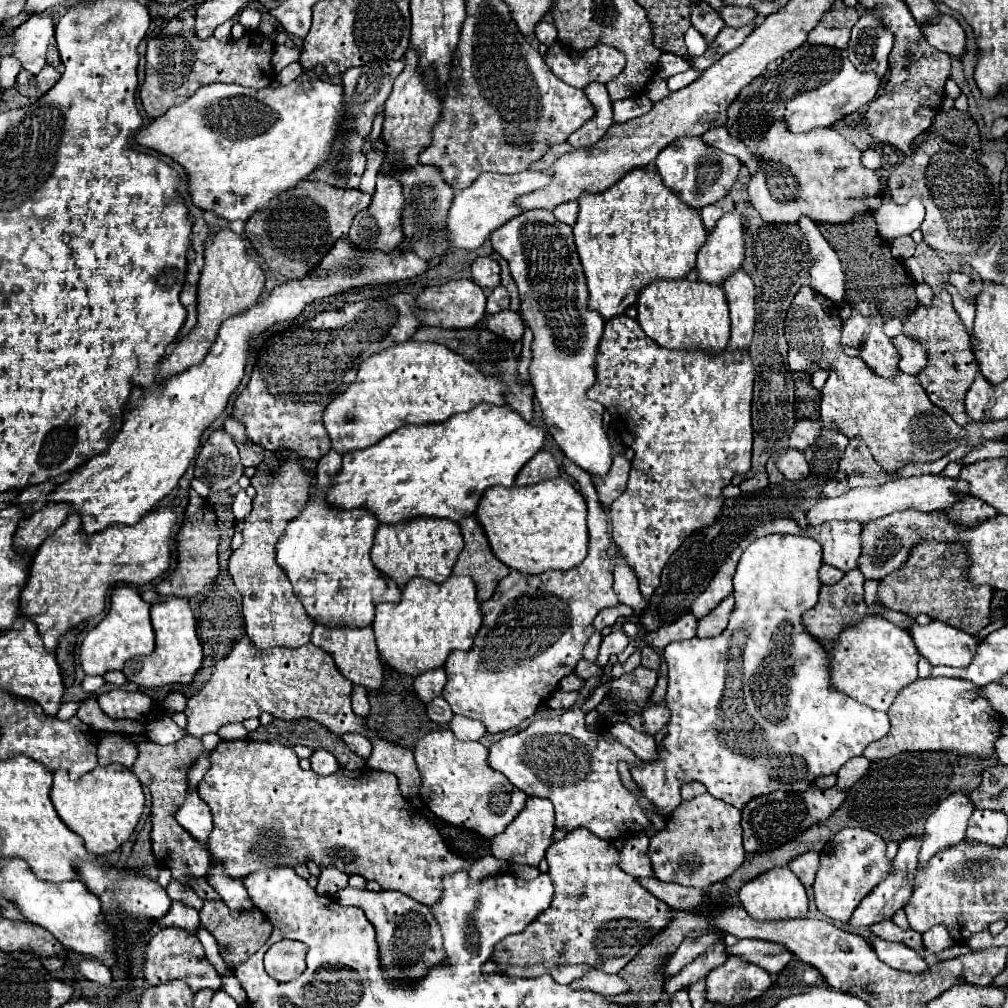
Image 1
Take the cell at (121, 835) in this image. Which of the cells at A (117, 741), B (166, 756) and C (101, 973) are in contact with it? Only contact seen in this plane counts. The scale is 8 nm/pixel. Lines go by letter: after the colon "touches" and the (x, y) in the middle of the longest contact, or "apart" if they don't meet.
A: touches (113, 763)
B: touches (137, 776)
C: apart

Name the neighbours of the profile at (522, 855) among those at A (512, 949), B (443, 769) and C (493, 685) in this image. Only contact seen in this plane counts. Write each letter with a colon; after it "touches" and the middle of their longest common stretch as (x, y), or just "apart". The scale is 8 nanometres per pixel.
A: touches (548, 848)
B: touches (512, 820)
C: apart

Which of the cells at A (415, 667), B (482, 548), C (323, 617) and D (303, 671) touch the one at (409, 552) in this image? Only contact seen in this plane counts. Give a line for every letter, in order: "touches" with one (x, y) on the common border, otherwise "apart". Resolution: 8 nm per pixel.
A: touches (427, 580)
B: touches (461, 549)
C: touches (375, 566)
D: apart

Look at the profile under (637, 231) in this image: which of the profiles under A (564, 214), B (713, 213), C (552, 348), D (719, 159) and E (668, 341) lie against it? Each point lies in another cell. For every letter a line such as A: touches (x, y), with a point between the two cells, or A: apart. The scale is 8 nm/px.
A: touches (578, 213)
B: touches (702, 223)
C: touches (584, 277)
D: touches (673, 191)
E: touches (654, 282)

